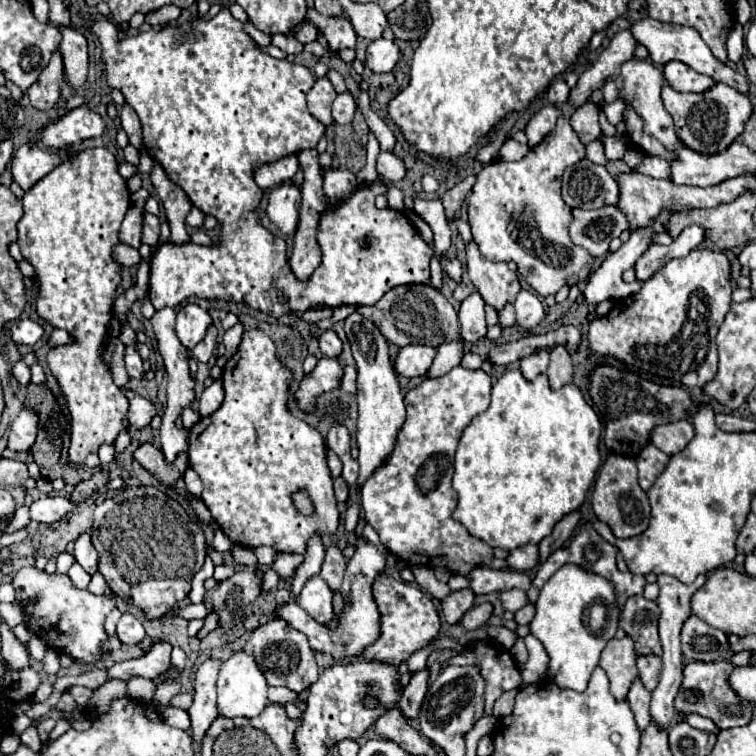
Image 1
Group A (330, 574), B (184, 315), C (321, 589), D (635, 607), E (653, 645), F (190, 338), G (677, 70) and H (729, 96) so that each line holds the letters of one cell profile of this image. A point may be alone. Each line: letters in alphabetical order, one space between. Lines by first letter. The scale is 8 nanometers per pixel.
A
B F
C
D E
G
H

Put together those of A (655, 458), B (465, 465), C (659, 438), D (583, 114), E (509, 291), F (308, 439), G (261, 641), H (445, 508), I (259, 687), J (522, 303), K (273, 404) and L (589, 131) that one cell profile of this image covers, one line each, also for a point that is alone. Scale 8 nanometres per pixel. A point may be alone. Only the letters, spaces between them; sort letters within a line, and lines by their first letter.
A
B
C
D L
E
F K
G
H
I
J

